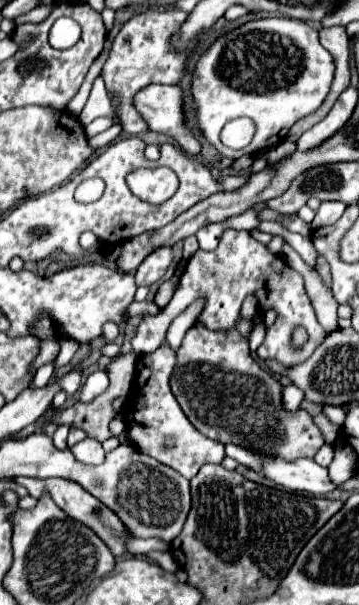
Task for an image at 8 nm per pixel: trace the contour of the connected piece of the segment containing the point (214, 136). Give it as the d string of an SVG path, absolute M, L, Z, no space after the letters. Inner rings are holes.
M253 18L235 30L223 34L199 60L197 70L193 74L193 100L197 110L199 128L203 130L205 138L227 158L241 158L243 154L259 154L271 144L277 144L287 138L289 130L301 118L313 114L325 100L331 82L333 82L335 62L333 56L319 44L317 30L313 30L307 22L293 20L293 18ZM235 118L251 118L257 124L257 132L253 142L243 150L231 150L221 142L221 130L227 122Z

